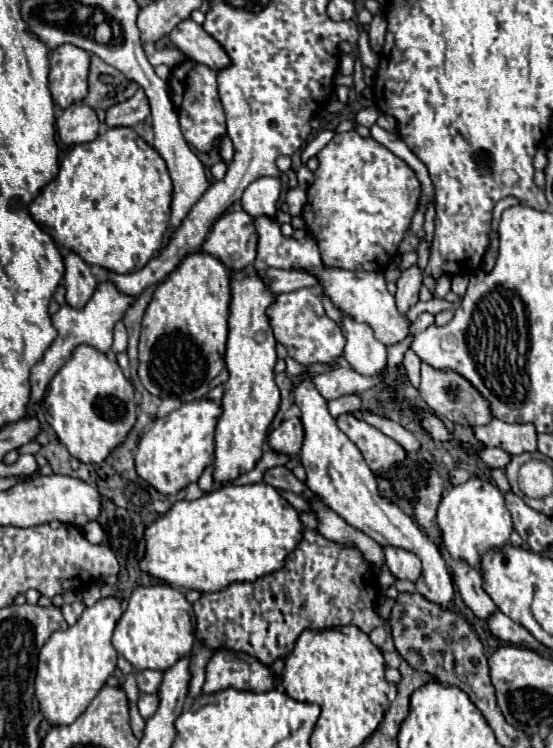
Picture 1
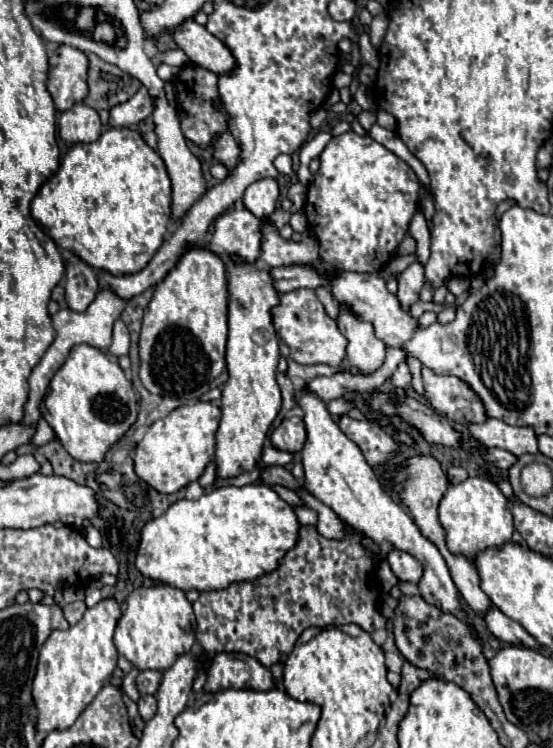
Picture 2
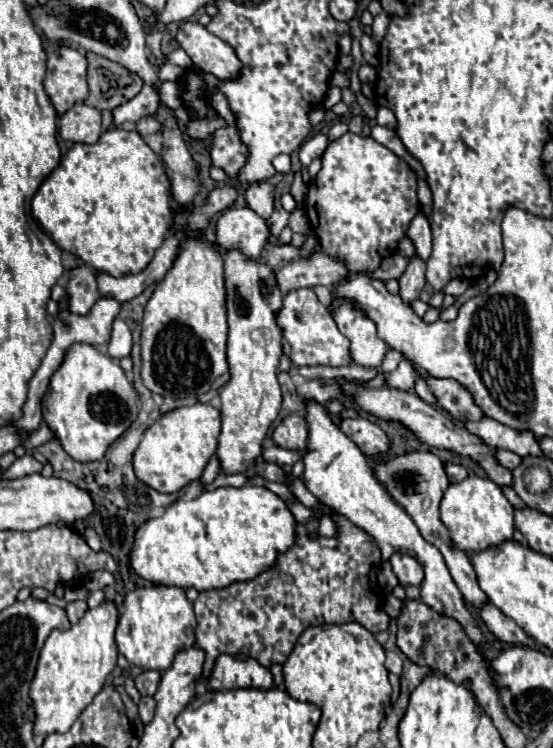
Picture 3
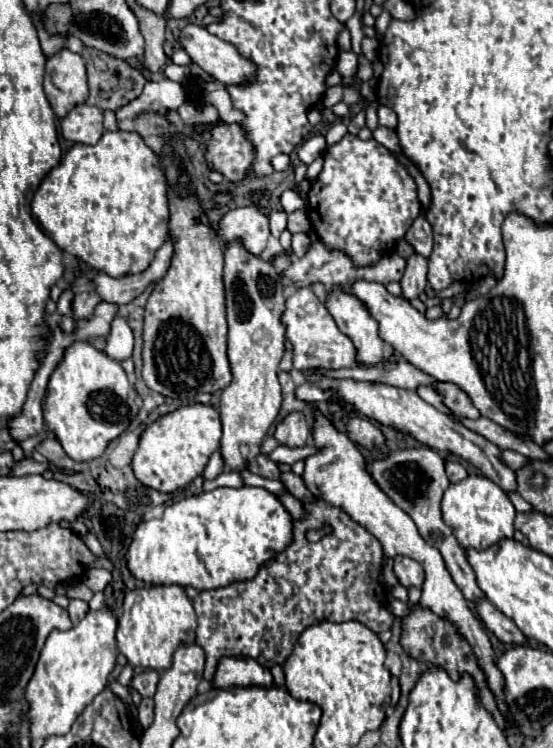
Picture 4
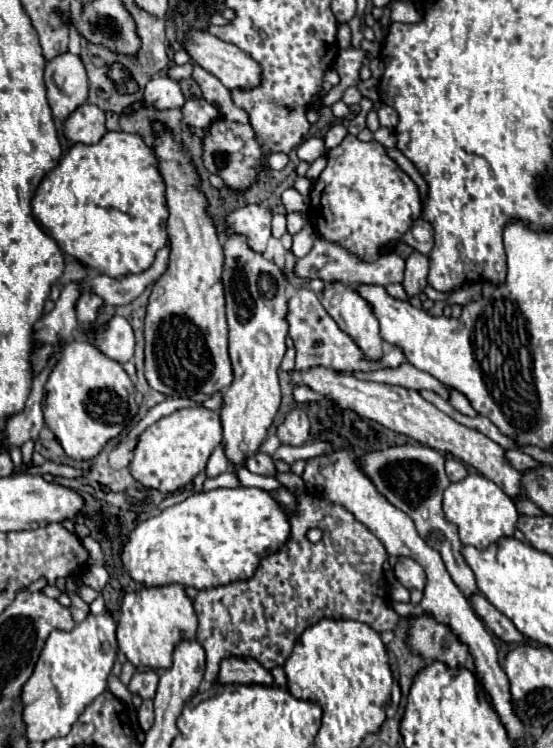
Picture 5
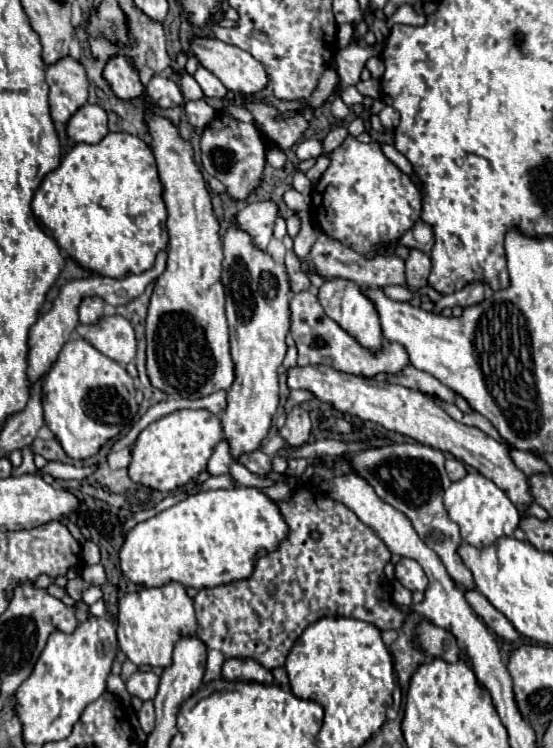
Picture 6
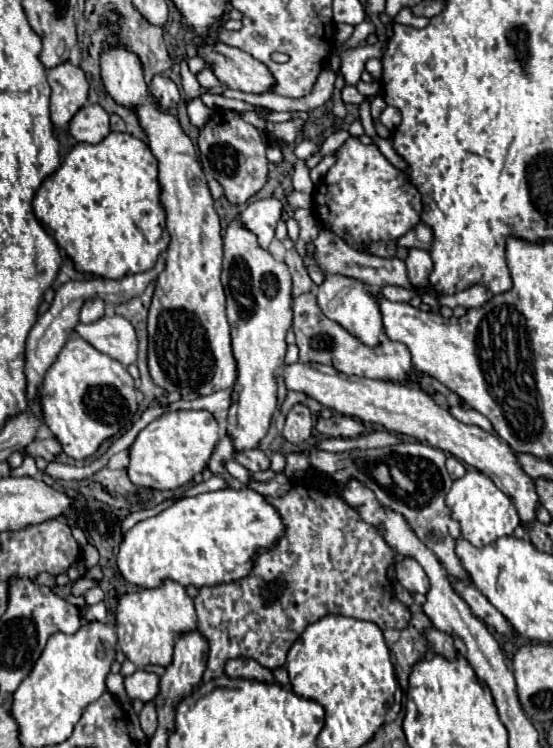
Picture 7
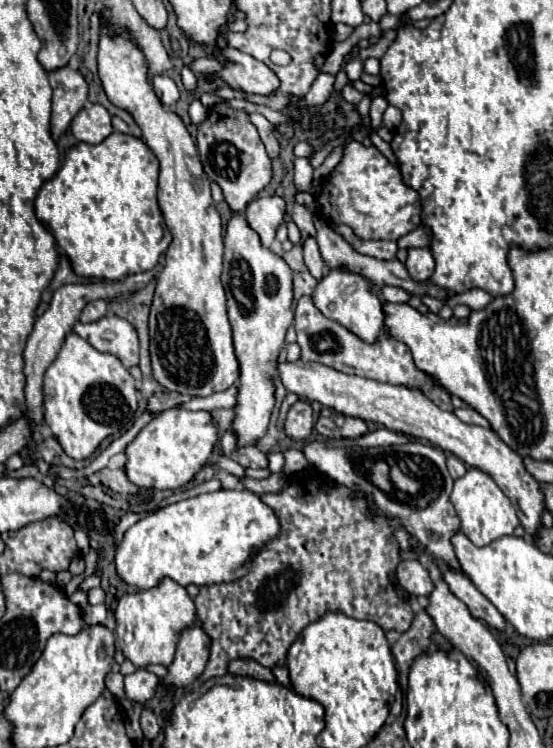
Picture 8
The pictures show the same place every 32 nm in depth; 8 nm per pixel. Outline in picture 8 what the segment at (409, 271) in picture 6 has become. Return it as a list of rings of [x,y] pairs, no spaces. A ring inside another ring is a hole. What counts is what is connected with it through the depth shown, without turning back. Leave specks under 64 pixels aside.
[[[410,248],[406,268],[414,282],[428,282],[434,270],[434,258],[430,248]]]

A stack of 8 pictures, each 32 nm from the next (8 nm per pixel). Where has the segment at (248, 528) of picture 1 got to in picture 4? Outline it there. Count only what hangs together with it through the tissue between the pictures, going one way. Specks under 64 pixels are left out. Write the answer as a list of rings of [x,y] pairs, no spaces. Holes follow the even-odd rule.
[[[216,488],[166,506],[162,518],[144,520],[134,532],[126,562],[130,572],[148,584],[176,584],[196,590],[222,588],[236,580],[252,580],[266,562],[286,550],[292,542],[292,522],[280,498],[264,488]]]

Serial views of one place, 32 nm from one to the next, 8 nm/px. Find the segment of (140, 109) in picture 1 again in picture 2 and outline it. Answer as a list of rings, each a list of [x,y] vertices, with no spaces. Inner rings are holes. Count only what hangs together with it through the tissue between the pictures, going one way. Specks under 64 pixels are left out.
[[[142,86],[128,102],[114,106],[110,110],[108,126],[126,126],[126,124],[138,124],[146,120],[152,114],[152,98],[148,90]]]

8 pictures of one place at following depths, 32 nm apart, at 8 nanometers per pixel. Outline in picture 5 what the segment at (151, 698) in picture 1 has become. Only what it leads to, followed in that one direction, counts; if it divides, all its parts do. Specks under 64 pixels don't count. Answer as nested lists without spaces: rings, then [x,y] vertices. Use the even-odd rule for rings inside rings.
[[[144,700],[142,706],[138,708],[138,722],[140,722],[140,726],[142,726],[144,732],[152,726],[152,722],[154,722],[154,706],[152,706],[152,700]]]

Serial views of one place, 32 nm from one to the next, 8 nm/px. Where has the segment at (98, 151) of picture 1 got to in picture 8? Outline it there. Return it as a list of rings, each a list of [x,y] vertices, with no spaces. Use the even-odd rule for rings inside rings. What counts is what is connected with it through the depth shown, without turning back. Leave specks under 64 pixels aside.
[[[112,132],[104,142],[92,146],[92,144],[76,144],[64,158],[64,164],[60,166],[60,170],[42,184],[42,188],[38,190],[38,196],[34,200],[34,212],[36,212],[36,218],[46,226],[50,228],[52,236],[56,238],[58,246],[66,252],[66,256],[70,258],[72,262],[72,268],[76,274],[80,276],[86,276],[86,278],[96,278],[96,280],[124,280],[126,276],[130,274],[138,274],[138,272],[146,272],[146,270],[152,270],[158,260],[160,260],[160,254],[162,254],[162,248],[160,248],[160,240],[164,236],[164,218],[162,218],[162,212],[160,212],[160,206],[158,206],[158,198],[156,198],[156,192],[158,192],[158,158],[154,156],[154,152],[140,140],[140,138],[134,138],[130,134],[122,134],[122,132]]]

